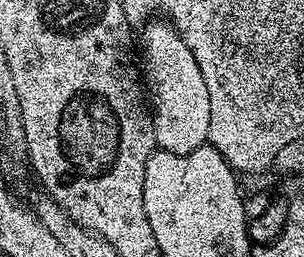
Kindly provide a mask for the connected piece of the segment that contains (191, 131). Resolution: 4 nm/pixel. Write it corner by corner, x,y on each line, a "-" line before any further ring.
153,18
144,25
145,31
145,68
143,64
143,80
151,97
151,111
155,126
155,142
162,153
189,156
191,150
199,150
209,144
211,130
211,94
207,94
207,82
203,78
203,70
199,70
199,62
195,62
195,54
191,54
191,46
187,46
184,36
165,18

